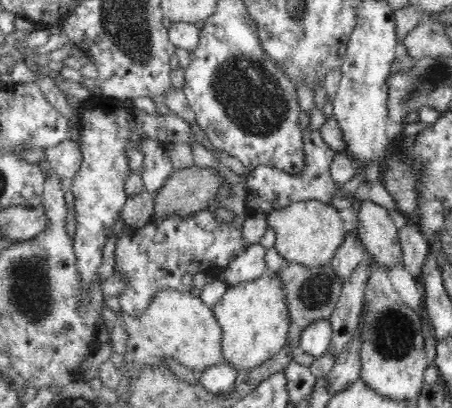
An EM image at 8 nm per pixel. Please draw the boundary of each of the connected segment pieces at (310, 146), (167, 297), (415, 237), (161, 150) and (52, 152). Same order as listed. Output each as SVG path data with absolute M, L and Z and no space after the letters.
M320 129L304 131L304 151L306 154L306 168L302 174L287 174L283 170L270 165L257 166L247 172L245 182L246 206L259 208L262 212L271 213L273 210L284 208L293 202L318 200L323 203L331 202L339 187L330 174L330 164L334 160L336 150L332 150L324 140Z
M171 289L161 291L140 316L126 314L120 310L118 322L123 325L128 340L123 360L115 357L114 365L120 369L121 362L124 362L123 368L130 383L146 365L166 365L166 358L176 358L180 364L184 364L197 374L202 373L208 366L224 363L224 355L220 349L222 327L218 325L212 308L190 293Z
M413 220L400 226L398 234L403 252L403 267L415 278L422 276L423 266L429 253L430 241L424 239L420 228Z
M150 139L141 152L144 154L142 180L146 191L156 192L166 179L175 171L171 162L168 145Z
M70 140L45 150L45 158L51 170L56 171L63 181L72 184L73 178L82 165L83 155L78 143Z

